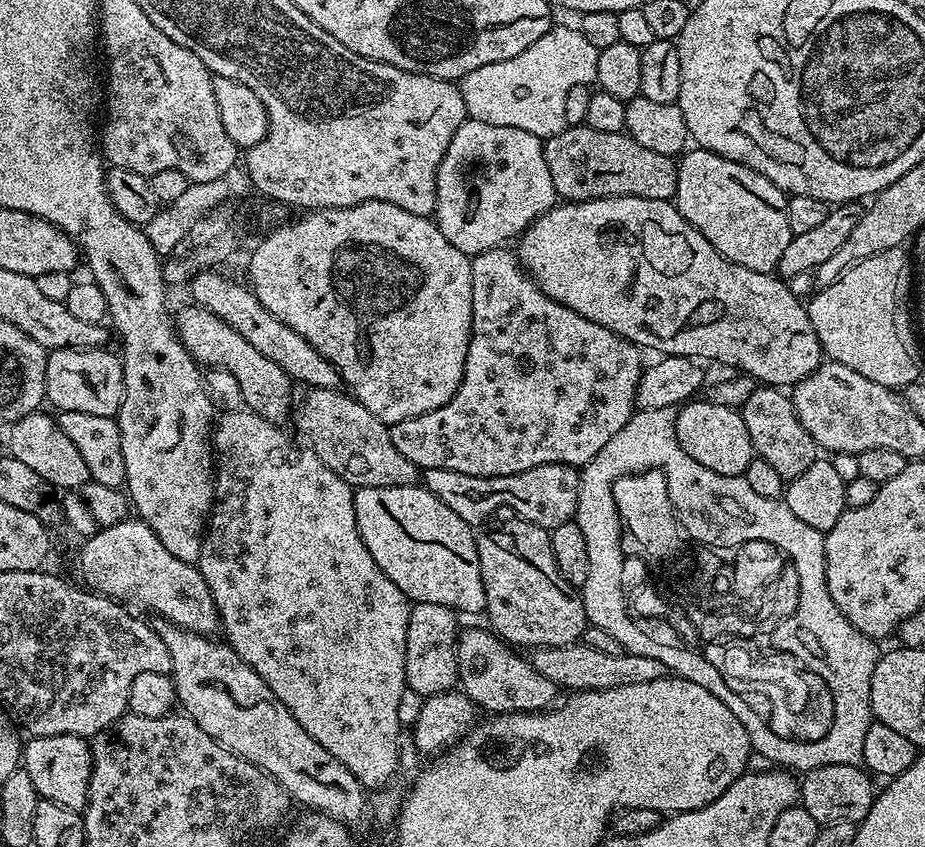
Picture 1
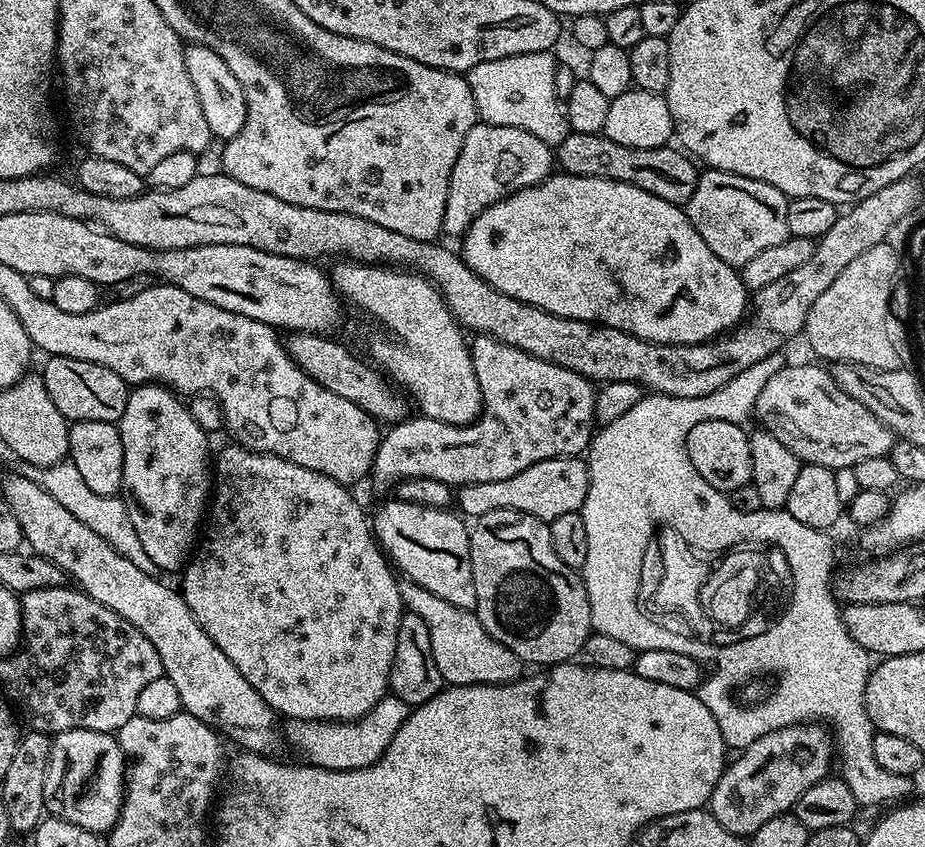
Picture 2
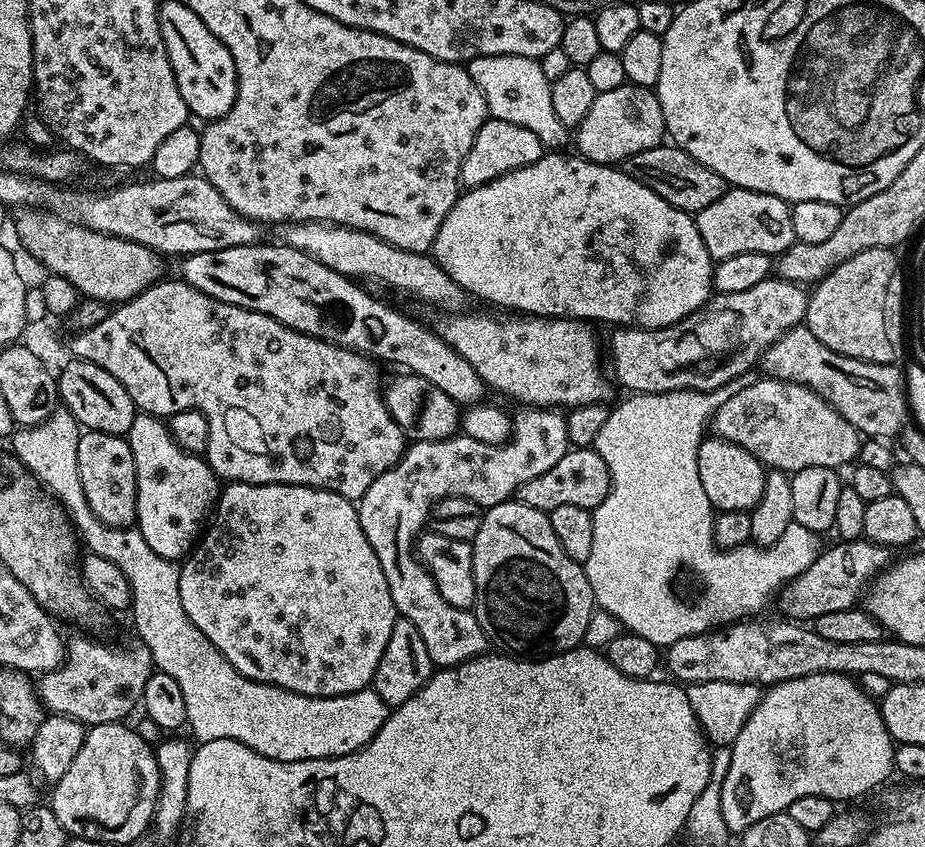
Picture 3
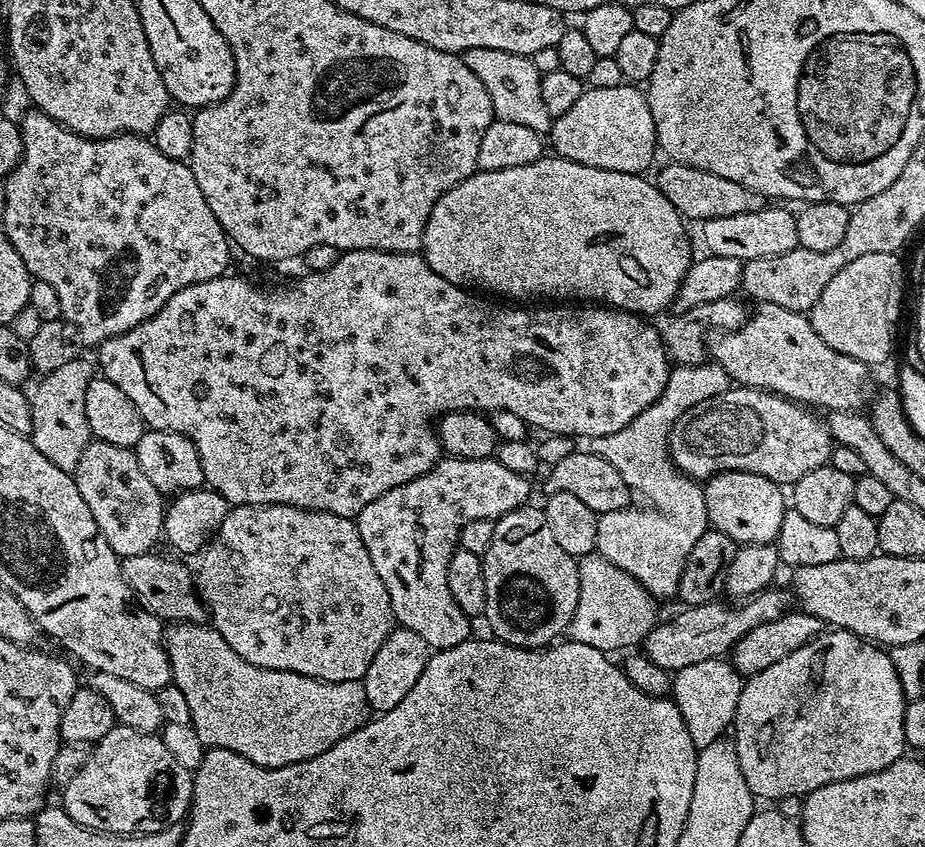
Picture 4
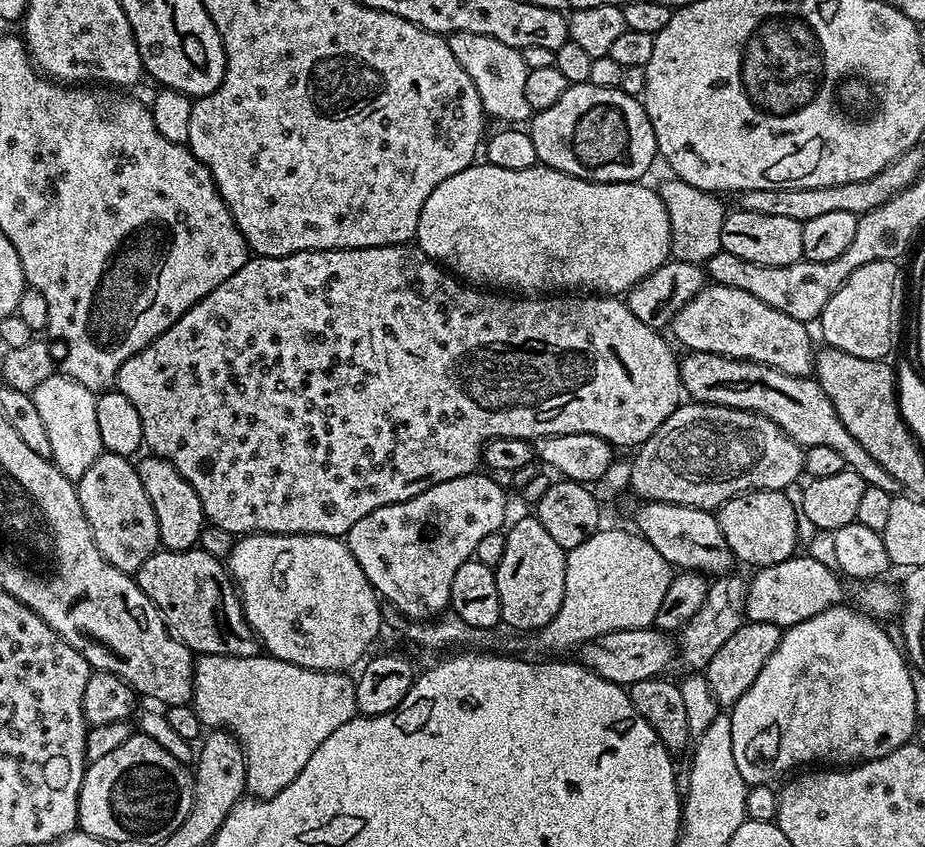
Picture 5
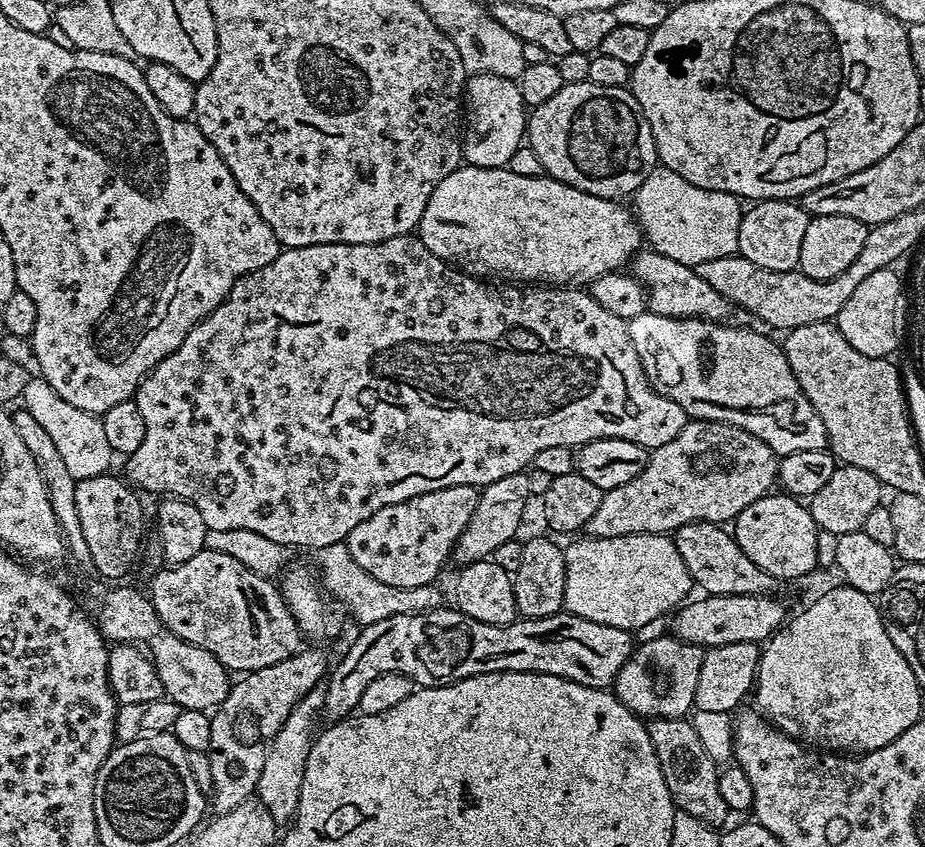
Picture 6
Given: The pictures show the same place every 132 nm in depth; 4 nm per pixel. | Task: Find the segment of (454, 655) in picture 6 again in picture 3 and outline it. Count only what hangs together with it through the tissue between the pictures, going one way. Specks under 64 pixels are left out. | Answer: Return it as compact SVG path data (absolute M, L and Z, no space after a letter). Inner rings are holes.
M863 538L836 542L833 548L828 548L825 552L823 549L804 573L798 574L780 588L778 598L780 598L780 608L785 612L783 615L789 621L814 622L822 614L834 614L834 610L846 610L853 607L865 595L866 589L872 581L885 568L889 567L890 559L888 560L888 556L890 556L889 549L882 547L881 544L871 544Z

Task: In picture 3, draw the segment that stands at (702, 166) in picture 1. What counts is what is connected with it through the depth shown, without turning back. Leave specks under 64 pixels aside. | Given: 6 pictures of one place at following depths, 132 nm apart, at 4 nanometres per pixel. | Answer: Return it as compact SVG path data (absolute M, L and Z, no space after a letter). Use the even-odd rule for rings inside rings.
M729 187L718 202L712 202L706 210L695 213L694 219L706 250L716 262L751 252L776 258L791 244L797 243L789 201L774 194Z

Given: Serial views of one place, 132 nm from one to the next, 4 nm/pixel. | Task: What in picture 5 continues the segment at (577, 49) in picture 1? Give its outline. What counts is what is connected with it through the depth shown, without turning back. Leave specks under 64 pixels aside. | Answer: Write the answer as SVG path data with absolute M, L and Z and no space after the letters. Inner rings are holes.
M454 32L447 37L447 42L450 46L450 54L454 54L462 70L470 74L470 82L474 82L482 98L485 113L491 119L493 116L496 120L504 120L500 122L520 126L533 115L530 102L526 102L524 97L526 74L529 69L523 61L521 49L506 46L506 42L498 42L498 38L490 38L486 34L470 34L469 32Z

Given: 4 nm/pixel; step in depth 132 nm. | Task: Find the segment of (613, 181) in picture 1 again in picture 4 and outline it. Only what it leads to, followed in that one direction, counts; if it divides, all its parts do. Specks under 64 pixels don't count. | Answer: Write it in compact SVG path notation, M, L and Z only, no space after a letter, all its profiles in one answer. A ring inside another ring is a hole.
M668 162L665 165L665 168L654 176L654 183L670 202L670 206L674 206L674 210L678 210L678 214L683 216L685 221L734 218L734 214L750 214L766 207L766 197L758 190L750 190L750 186L742 186L742 182L730 182L730 178L722 178L722 174L710 174L706 170L698 170L685 164Z

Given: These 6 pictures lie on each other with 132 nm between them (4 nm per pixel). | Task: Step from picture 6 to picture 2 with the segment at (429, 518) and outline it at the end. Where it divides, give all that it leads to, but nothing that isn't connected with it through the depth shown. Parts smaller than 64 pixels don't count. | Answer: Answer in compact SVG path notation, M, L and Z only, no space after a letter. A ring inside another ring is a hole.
M477 335L470 347L474 374L478 374L478 386L484 399L480 419L462 426L427 418L409 418L400 424L391 425L380 437L370 473L371 479L376 479L382 487L391 489L402 480L414 478L438 478L438 482L453 486L502 482L502 478L514 478L514 474L522 474L522 470L526 470L526 466L534 466L534 462L587 453L597 427L598 388L593 381L554 362L534 358L506 342L498 342L492 336ZM400 580L400 597L407 611L418 614L430 630L430 650L434 653L434 666L442 674L445 685L454 684L509 684L511 680L521 679L522 662L498 638L494 638L482 626L475 611L458 606L450 606L438 594L430 594L412 580Z

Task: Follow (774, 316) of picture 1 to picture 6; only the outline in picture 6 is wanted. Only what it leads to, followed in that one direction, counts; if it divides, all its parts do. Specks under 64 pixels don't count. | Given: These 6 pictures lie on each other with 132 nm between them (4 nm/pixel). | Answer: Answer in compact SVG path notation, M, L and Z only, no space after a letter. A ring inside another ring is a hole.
M473 164L455 168L430 194L430 202L426 202L426 210L420 219L418 239L420 239L430 251L438 258L448 261L459 271L468 273L477 278L492 278L497 276L500 282L539 282L544 286L588 286L594 278L598 278L607 272L623 269L631 261L632 257L642 248L642 233L640 225L636 223L636 217L631 207L625 206L618 200L598 198L594 194L586 194L569 184L563 184L560 180L553 180L547 174L539 176L527 176L526 174L512 174L505 166L503 168L479 168Z

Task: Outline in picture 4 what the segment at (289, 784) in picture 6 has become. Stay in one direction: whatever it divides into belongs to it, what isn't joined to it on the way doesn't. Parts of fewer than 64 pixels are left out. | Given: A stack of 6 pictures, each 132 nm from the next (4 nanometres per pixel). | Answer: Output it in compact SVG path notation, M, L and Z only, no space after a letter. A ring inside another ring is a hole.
M177 624L167 629L162 643L168 652L172 671L172 683L182 690L192 719L191 731L196 731L205 749L230 750L262 768L281 768L301 764L334 746L369 719L366 690L359 680L327 684L309 676L259 668L242 659L211 626L201 624Z

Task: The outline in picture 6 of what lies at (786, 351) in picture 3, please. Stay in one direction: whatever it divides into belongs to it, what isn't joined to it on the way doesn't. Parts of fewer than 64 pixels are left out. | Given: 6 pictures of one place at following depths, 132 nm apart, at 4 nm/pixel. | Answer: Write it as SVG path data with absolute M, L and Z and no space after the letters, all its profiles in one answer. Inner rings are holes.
M641 250L630 261L630 275L643 284L648 293L647 311L670 318L702 318L721 322L729 319L728 300L722 298L714 286L698 278L693 265L674 262L674 258L666 258L651 250Z

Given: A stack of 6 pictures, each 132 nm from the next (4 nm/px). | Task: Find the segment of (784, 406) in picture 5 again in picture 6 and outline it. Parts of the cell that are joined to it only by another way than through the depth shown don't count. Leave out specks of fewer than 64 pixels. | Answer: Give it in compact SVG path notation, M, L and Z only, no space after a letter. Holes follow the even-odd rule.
M647 310L635 316L630 322L632 341L653 390L678 402L693 420L713 420L738 426L754 434L754 438L762 438L777 457L828 448L826 426L822 426L818 410L814 410L810 398L806 398L802 386L798 386L798 378L794 378L794 370L790 370L783 347L752 328L739 328L732 323L702 318L670 318Z

